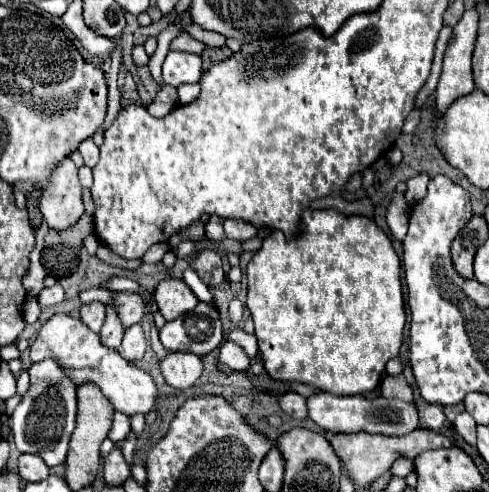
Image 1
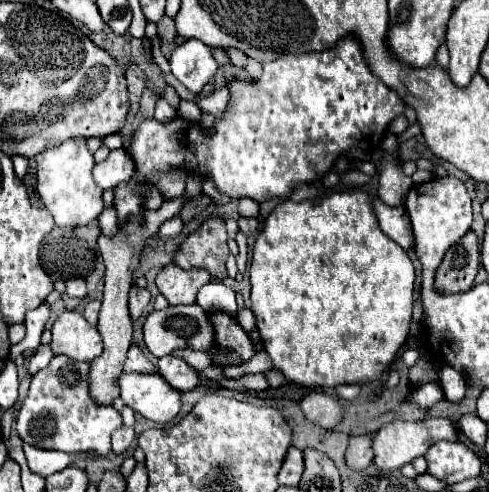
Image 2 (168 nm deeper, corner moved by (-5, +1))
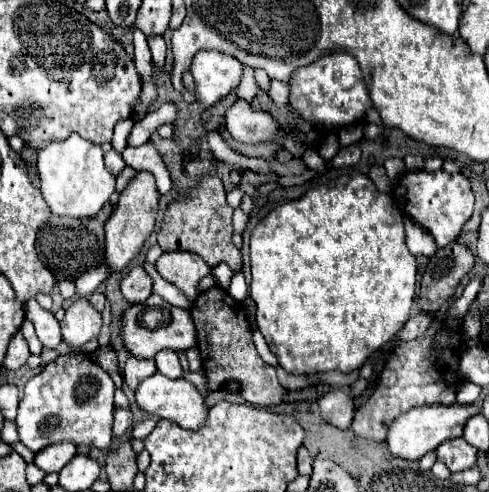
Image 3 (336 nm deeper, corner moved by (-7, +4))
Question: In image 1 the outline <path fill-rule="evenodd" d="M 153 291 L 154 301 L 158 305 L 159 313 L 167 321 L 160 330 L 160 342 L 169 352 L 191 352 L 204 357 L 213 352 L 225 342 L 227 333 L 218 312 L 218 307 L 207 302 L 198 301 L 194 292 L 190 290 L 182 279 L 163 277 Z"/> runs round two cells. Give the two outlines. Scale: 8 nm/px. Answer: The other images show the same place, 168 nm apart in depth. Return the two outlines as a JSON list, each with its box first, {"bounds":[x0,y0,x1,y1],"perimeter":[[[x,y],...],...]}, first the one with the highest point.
[{"bounds":[153,277,198,321],"perimeter":[[[163,277],[153,291],[159,313],[166,321],[174,321],[192,311],[198,305],[198,298],[182,279]]]},{"bounds":[160,301,227,357],"perimeter":[[[198,301],[198,305],[181,318],[167,321],[160,330],[160,342],[169,352],[191,352],[204,357],[225,342],[227,333],[218,307]]]}]

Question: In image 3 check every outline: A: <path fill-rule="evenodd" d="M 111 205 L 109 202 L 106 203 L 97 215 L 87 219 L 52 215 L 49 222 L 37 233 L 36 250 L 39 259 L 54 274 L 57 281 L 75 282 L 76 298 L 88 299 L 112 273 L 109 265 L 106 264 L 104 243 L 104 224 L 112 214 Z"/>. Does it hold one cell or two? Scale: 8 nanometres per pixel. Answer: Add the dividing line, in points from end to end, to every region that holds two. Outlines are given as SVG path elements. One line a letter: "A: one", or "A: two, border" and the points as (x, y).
A: two, border (105, 263), (84, 271), (73, 280)

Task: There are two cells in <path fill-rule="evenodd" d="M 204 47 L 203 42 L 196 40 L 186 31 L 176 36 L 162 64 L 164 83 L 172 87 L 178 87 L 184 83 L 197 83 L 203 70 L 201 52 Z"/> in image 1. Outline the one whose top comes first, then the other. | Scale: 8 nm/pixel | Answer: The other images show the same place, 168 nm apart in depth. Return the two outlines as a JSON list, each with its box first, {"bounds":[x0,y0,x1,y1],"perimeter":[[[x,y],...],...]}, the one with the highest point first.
[{"bounds":[169,31,205,55],"perimeter":[[[184,31],[184,33],[179,34],[179,36],[176,36],[176,38],[172,40],[169,50],[185,51],[190,52],[191,54],[201,55],[204,47],[205,44],[203,42],[196,40],[196,38],[190,36],[188,32]]]},{"bounds":[162,50,202,87],"perimeter":[[[169,50],[162,64],[162,80],[165,84],[178,87],[180,84],[197,83],[202,74],[201,55],[185,51]]]}]

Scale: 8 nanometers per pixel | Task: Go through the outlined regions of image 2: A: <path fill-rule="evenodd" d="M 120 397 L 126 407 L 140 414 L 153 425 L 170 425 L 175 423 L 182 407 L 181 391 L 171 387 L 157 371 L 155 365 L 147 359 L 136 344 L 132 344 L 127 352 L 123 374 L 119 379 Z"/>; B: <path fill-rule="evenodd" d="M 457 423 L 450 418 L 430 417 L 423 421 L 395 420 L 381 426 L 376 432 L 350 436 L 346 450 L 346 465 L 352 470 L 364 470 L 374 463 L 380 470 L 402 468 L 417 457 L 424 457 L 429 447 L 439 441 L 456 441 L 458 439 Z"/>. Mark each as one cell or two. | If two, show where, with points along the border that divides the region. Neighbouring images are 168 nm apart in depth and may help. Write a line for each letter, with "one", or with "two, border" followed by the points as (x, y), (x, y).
A: two, border (156, 371), (147, 373), (123, 372)
B: two, border (372, 434), (372, 448), (372, 462)

